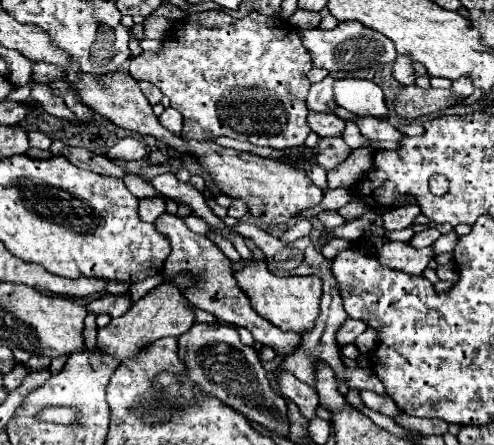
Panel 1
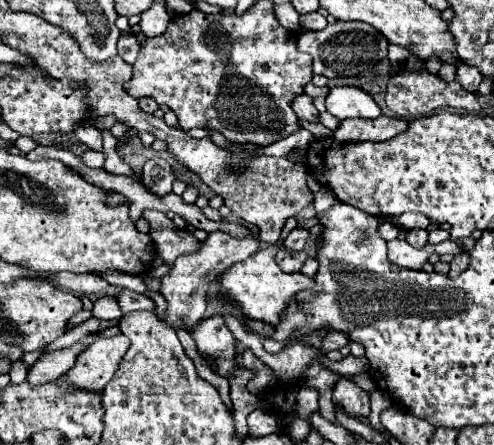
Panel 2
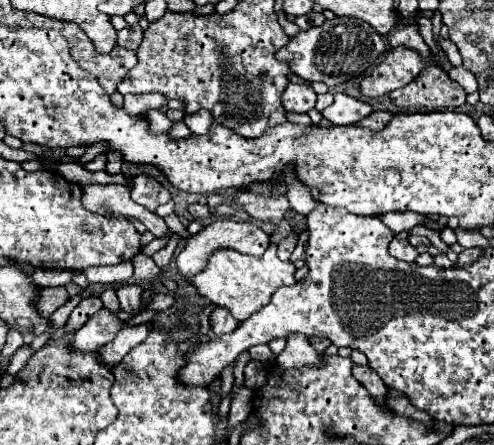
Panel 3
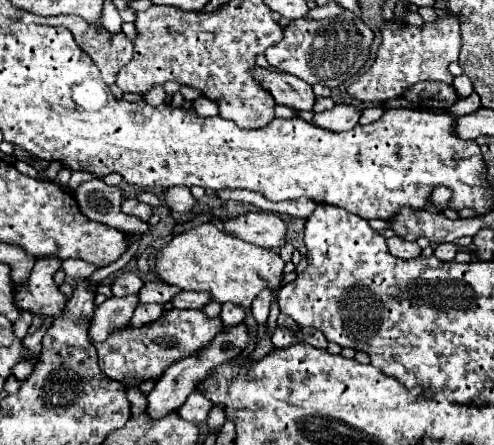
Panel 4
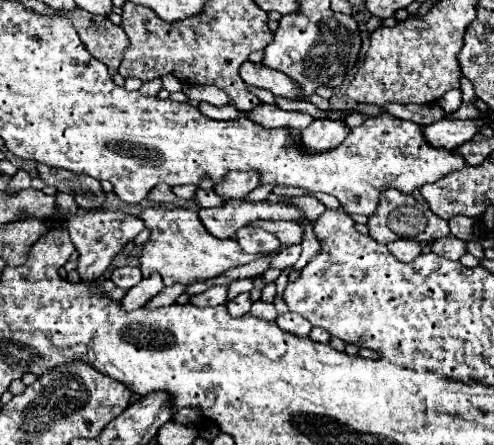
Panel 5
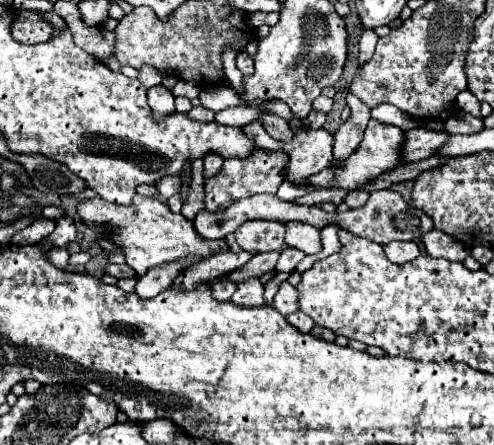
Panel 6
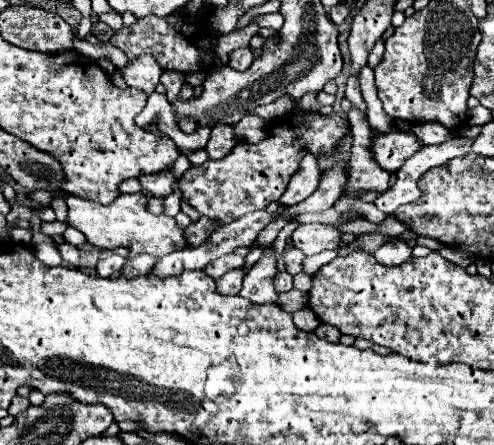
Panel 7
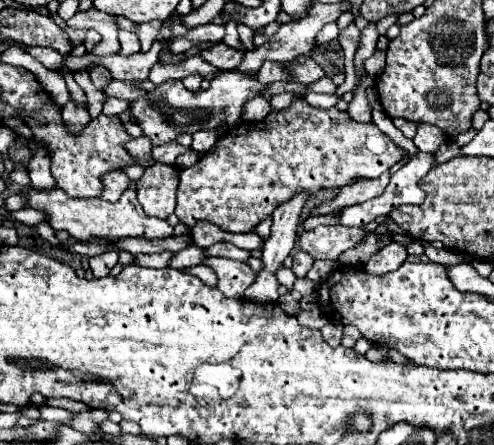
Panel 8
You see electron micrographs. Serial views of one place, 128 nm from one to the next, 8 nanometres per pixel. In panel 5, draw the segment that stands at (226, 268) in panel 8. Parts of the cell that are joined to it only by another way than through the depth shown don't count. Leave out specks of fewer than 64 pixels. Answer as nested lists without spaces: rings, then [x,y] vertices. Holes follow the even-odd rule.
[[[212,286],[208,288],[206,292],[202,294],[194,294],[190,298],[190,302],[198,308],[204,308],[204,306],[218,306],[218,304],[224,304],[226,302],[226,292],[228,292],[228,286]]]

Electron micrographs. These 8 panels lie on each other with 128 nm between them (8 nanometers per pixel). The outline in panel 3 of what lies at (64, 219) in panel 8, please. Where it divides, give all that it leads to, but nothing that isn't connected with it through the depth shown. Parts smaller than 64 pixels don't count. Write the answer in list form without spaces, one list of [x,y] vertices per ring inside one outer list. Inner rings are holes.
[[[270,242],[268,250],[258,258],[240,254],[236,250],[218,250],[210,256],[208,266],[200,274],[196,274],[190,282],[198,288],[202,296],[210,298],[220,308],[228,308],[238,322],[244,322],[250,314],[268,304],[276,288],[296,284],[294,272],[296,266],[292,262],[282,262],[276,256],[276,242]]]

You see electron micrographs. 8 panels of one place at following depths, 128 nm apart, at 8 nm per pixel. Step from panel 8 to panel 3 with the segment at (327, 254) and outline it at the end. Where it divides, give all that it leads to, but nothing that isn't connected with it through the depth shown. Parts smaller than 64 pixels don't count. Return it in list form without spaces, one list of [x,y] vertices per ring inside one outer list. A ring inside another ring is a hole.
[[[216,220],[208,226],[202,228],[202,232],[198,232],[196,236],[188,238],[188,244],[184,246],[184,250],[178,254],[176,258],[176,264],[178,264],[178,274],[184,278],[184,280],[190,280],[192,276],[196,276],[196,272],[204,270],[204,266],[208,264],[208,258],[218,252],[220,248],[232,248],[236,252],[242,252],[242,254],[250,254],[250,256],[262,256],[262,252],[268,248],[268,242],[270,242],[270,236],[266,232],[262,232],[260,226],[252,224],[252,222],[232,222],[232,220]]]

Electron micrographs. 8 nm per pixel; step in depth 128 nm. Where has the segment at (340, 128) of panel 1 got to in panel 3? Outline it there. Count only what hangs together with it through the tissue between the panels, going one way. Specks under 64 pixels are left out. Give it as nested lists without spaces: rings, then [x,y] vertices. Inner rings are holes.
[[[288,84],[284,96],[282,96],[282,104],[288,112],[308,112],[314,108],[316,104],[316,92],[312,90],[310,84]]]

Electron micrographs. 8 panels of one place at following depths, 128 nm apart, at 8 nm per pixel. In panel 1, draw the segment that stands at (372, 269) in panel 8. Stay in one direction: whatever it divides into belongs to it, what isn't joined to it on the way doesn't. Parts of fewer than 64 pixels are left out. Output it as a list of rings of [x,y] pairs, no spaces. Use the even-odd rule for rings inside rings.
[[[386,242],[378,252],[378,260],[386,268],[406,272],[408,276],[420,276],[432,260],[432,250],[416,250],[404,242]]]

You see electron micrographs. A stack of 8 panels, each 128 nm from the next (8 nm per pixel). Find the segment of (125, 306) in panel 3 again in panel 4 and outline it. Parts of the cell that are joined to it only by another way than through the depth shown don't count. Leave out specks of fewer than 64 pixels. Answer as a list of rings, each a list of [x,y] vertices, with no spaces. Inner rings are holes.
[[[124,272],[114,280],[112,294],[114,296],[134,296],[140,292],[142,286],[144,286],[144,282],[136,272]]]

